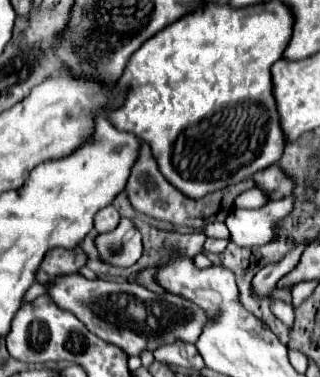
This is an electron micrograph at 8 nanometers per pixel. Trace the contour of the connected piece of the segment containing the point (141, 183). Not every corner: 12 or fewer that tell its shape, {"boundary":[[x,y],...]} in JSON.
{"boundary":[[139,141],[125,193],[135,211],[203,229],[225,221],[235,199],[255,187],[245,179],[189,199],[157,169]]}

